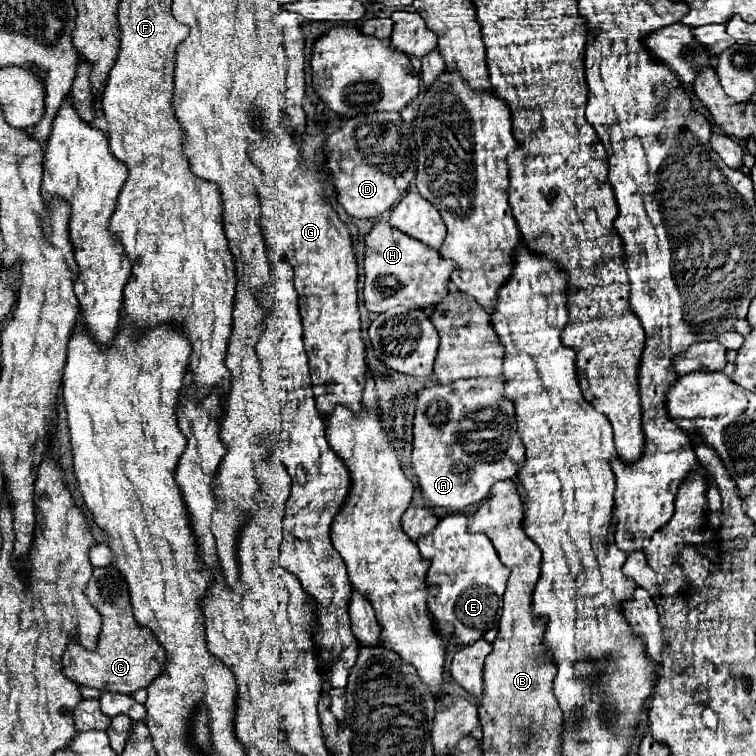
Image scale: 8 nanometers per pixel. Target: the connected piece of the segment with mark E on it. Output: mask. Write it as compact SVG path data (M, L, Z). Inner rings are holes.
M462 513L440 519L432 535L418 539L420 555L430 561L426 583L436 595L428 597L428 607L440 631L458 645L480 639L488 629L498 625L500 603L508 579L508 569L500 563L492 541L484 533L468 533L468 519Z

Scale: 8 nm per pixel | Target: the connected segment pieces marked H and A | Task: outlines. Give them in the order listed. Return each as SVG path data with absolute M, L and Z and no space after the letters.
M376 223L366 235L364 305L372 313L384 313L398 305L410 309L426 309L430 305L436 305L448 295L450 273L454 267L456 263L444 259L428 245L396 231L388 223Z
M504 377L466 379L452 385L432 385L418 391L418 405L414 415L412 469L418 477L420 493L430 507L462 511L464 507L486 499L496 479L516 477L518 467L524 463L524 445L516 435L516 413L512 411L512 403L504 399L502 383Z

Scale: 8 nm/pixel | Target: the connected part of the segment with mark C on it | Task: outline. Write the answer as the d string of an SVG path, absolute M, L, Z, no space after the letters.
M112 565L94 569L86 595L102 615L102 631L94 649L98 657L90 657L88 649L66 649L62 655L62 673L74 683L88 685L98 691L132 695L136 689L148 687L164 671L166 651L158 643L156 635L152 635L152 629L134 619L124 577Z

